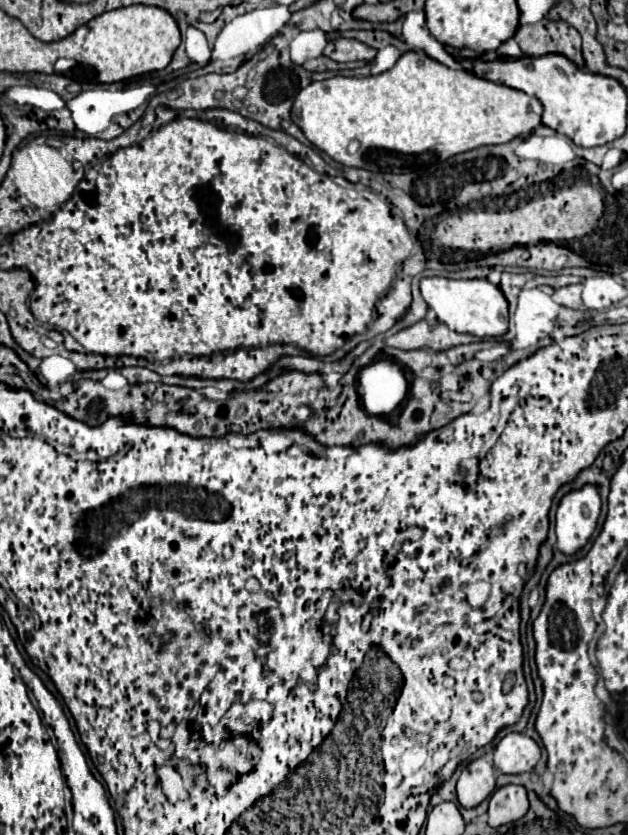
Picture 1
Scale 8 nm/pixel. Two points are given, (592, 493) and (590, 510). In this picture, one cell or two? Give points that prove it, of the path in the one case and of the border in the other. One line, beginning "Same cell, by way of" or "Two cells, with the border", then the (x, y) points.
Same cell, by way of (592, 502)

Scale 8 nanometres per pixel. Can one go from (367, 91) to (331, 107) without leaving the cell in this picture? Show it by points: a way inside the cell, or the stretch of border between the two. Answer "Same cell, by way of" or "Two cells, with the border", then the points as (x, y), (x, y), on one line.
Same cell, by way of (331, 104)

